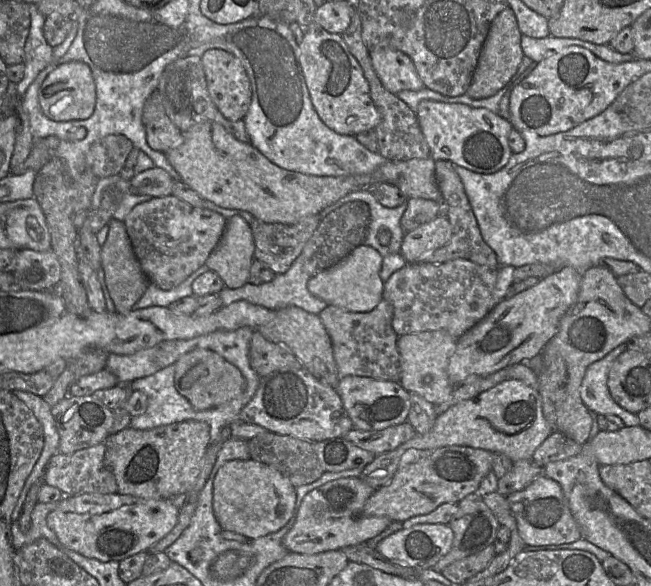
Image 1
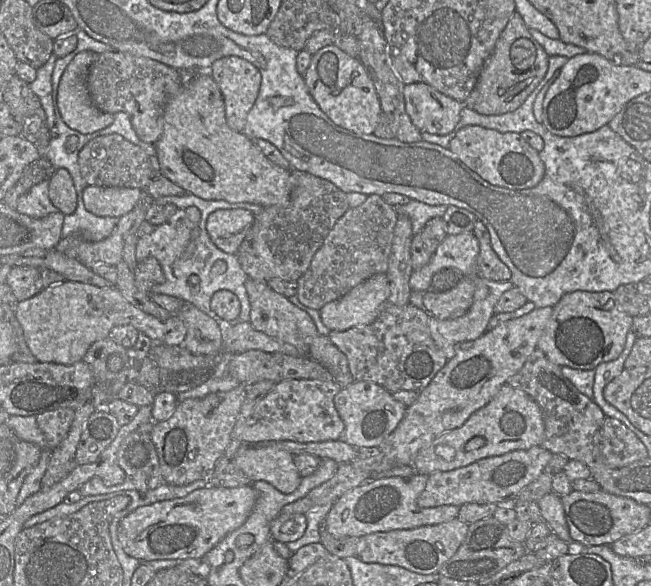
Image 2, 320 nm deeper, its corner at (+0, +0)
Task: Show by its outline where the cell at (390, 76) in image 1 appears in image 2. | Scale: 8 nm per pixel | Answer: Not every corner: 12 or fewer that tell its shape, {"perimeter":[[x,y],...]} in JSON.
{"perimeter":[[425,83],[403,89],[421,133],[454,131],[464,104]]}

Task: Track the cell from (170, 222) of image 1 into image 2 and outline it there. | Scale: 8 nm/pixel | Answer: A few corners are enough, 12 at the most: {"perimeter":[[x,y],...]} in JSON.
{"perimeter":[[218,209],[206,229],[237,254],[255,221],[247,209]]}

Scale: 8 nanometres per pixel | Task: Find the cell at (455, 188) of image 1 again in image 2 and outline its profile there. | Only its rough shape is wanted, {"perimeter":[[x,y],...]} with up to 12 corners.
{"perimeter":[[479,219],[476,274],[510,281],[511,271],[493,250],[489,231]]}

